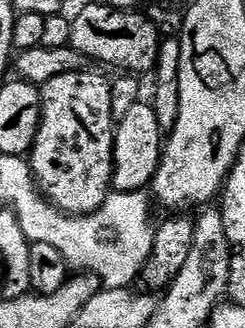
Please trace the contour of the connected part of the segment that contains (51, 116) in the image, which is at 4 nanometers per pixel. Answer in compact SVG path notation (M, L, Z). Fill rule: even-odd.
M86 68L77 73L71 73L70 75L58 75L58 79L50 79L50 83L39 86L42 115L40 116L38 135L34 139L30 150L32 174L41 193L43 193L52 204L57 205L63 213L71 213L73 215L98 211L102 207L102 203L106 203L109 193L113 192L112 168L114 167L114 143L116 142L116 127L118 121L117 118L112 115L112 82L107 76L104 78L102 74L92 72L93 70L91 68Z

